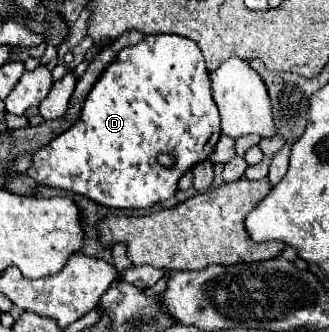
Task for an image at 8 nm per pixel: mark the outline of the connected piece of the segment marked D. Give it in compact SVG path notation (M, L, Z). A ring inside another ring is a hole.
M146 35L142 43L124 47L102 71L84 101L80 119L32 155L32 167L28 167L26 175L38 185L80 193L106 207L142 209L170 199L176 193L178 179L192 165L210 157L220 135L220 115L212 99L210 73L204 65L200 47L192 39L180 35ZM160 153L172 155L174 165L162 167L156 161Z

